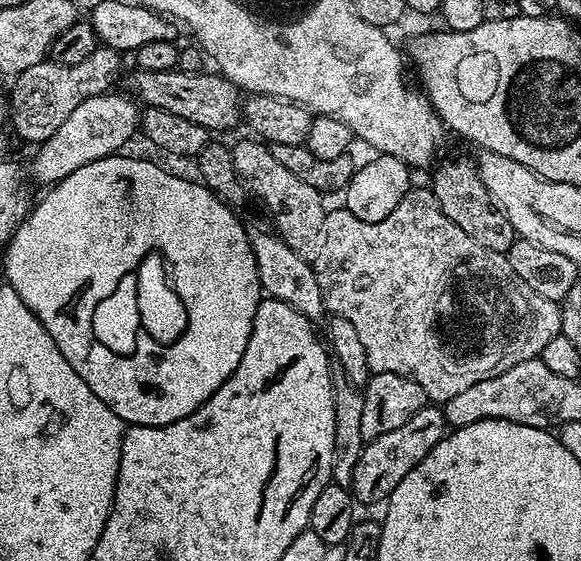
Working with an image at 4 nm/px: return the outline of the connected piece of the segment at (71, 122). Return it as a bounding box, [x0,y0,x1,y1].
[33,93,139,185]

